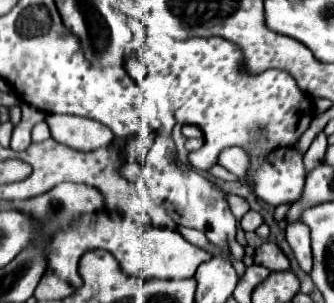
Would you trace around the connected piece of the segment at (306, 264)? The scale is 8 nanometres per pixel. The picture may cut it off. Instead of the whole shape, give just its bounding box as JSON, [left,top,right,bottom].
[286,221,312,275]

